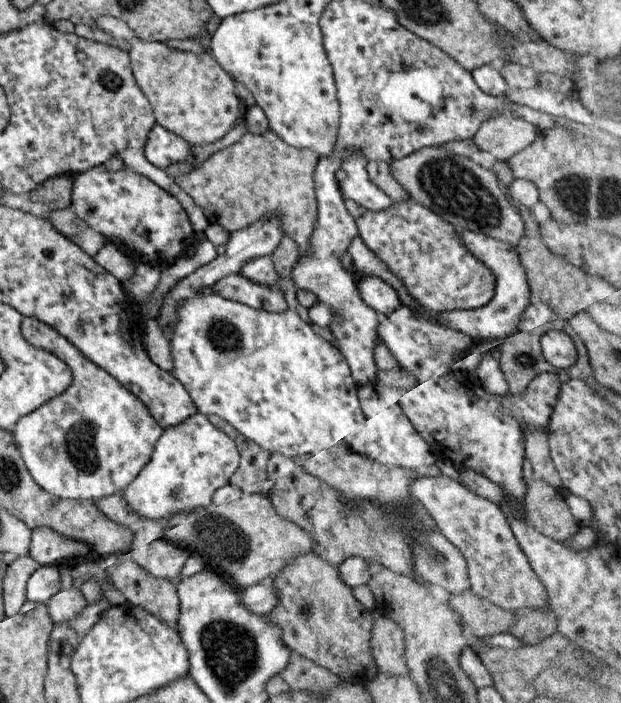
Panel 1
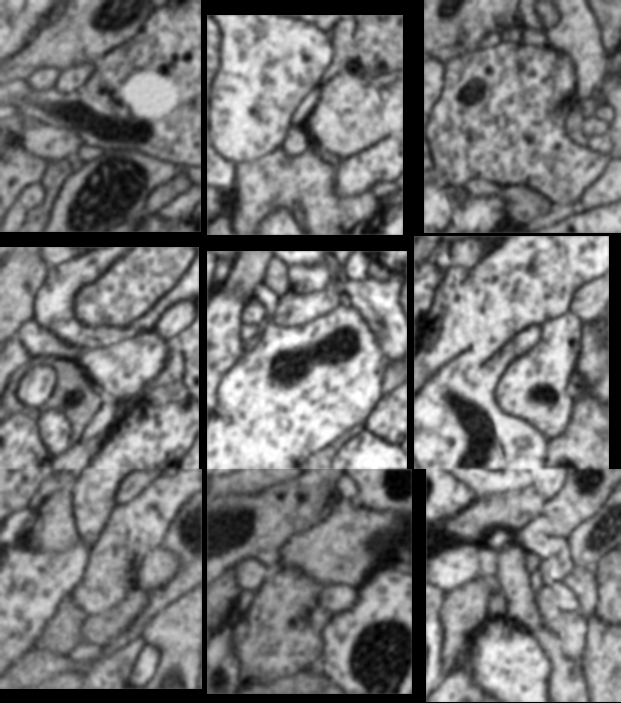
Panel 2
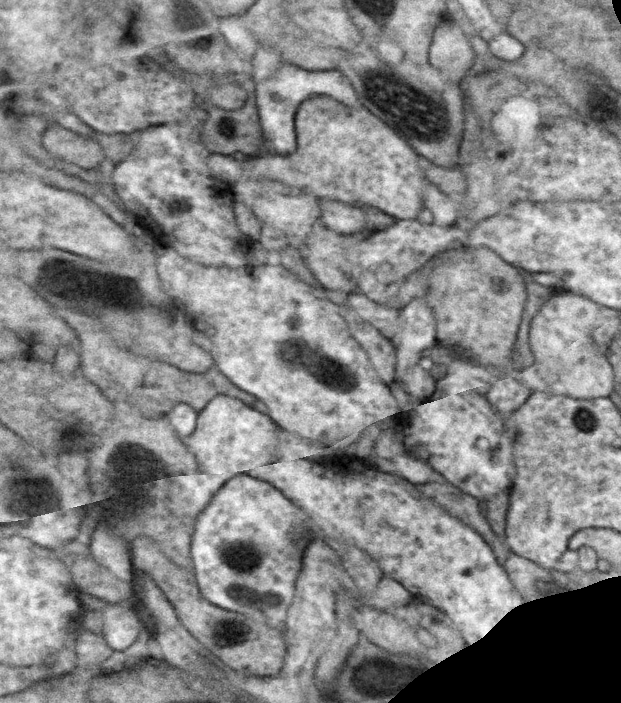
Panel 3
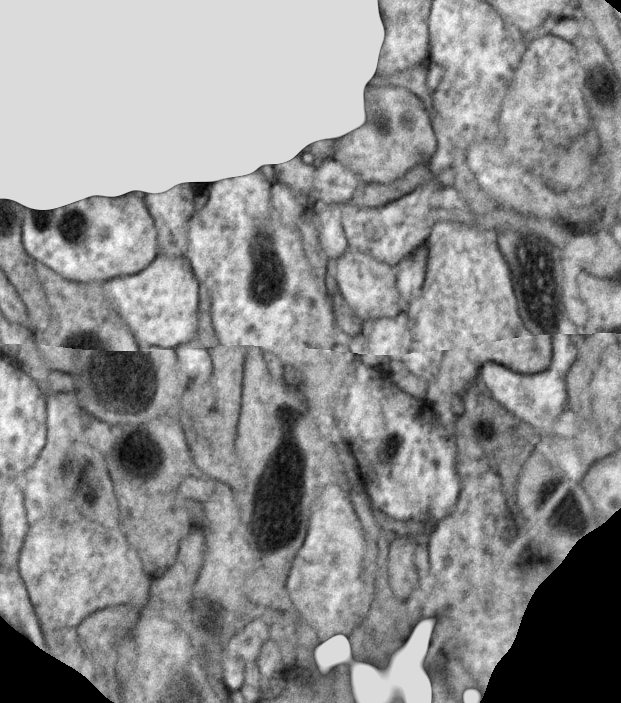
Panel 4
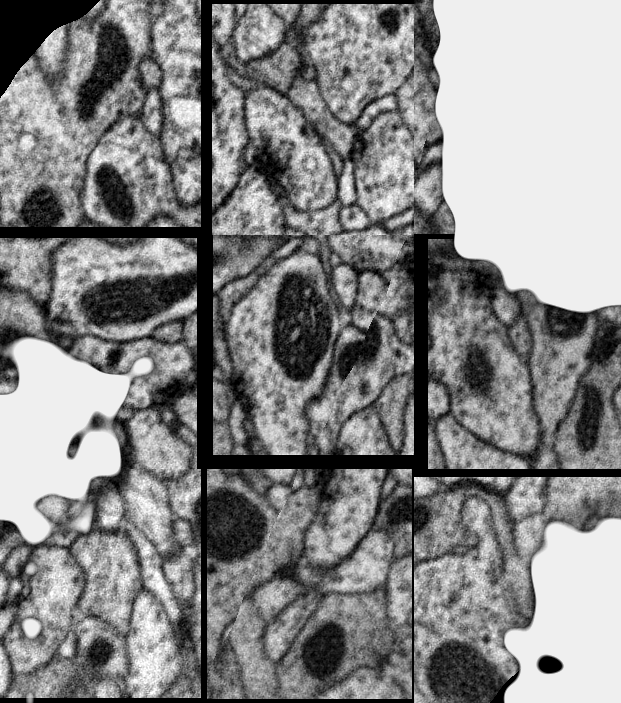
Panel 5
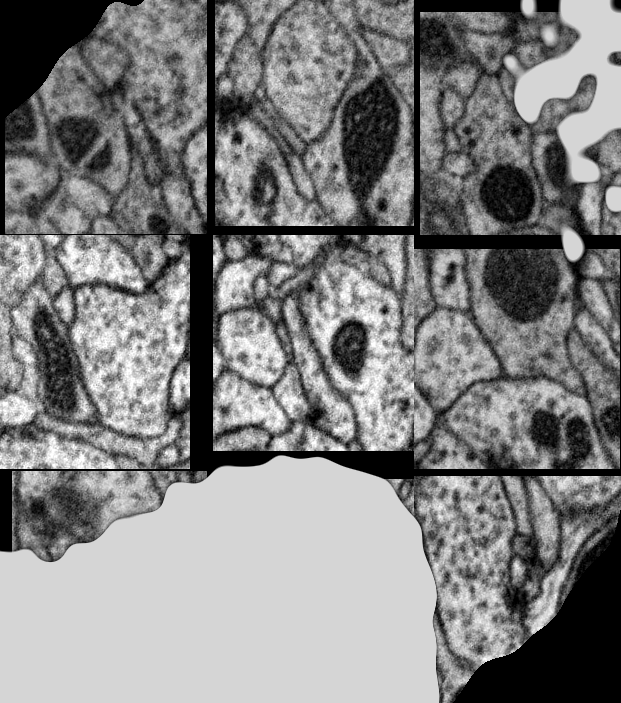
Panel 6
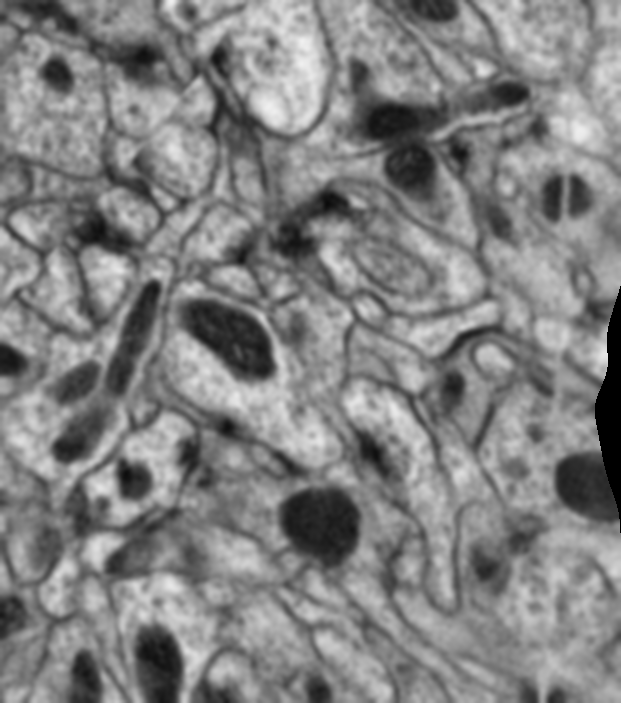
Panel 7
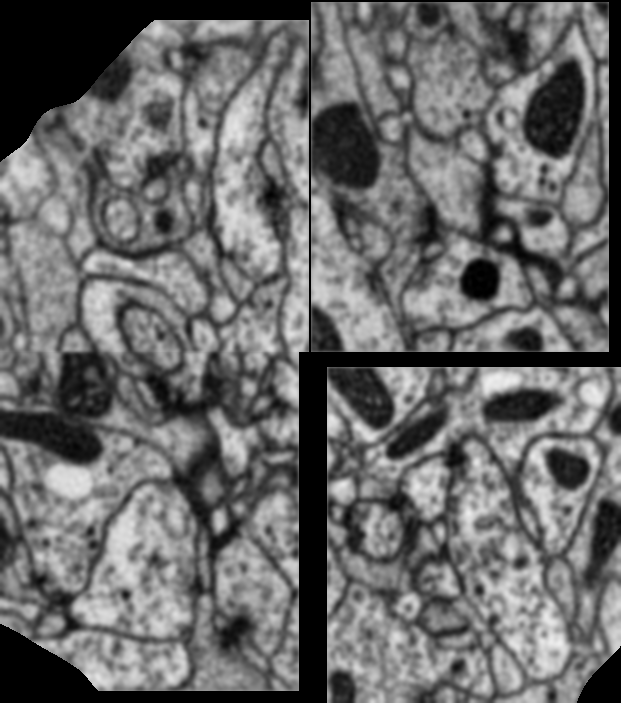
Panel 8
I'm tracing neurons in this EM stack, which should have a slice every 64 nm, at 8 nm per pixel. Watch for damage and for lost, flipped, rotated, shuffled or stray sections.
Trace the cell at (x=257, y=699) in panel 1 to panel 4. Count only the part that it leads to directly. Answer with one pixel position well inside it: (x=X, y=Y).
(x=54, y=478)

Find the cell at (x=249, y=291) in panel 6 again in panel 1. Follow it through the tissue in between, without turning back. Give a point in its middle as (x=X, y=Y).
(x=426, y=349)

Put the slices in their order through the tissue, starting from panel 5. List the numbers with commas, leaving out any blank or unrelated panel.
5, 7, 8, 2, 1, 3, 4, 6

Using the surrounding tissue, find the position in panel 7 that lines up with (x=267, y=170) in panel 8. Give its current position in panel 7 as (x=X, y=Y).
(x=391, y=478)

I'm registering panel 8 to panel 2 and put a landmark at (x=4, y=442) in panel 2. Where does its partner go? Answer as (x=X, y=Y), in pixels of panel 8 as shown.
(x=123, y=153)

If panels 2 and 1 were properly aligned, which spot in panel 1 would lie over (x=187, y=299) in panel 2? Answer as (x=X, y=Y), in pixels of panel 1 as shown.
(x=374, y=282)

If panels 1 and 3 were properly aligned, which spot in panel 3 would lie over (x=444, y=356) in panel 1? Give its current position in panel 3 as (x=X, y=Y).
(x=256, y=170)

